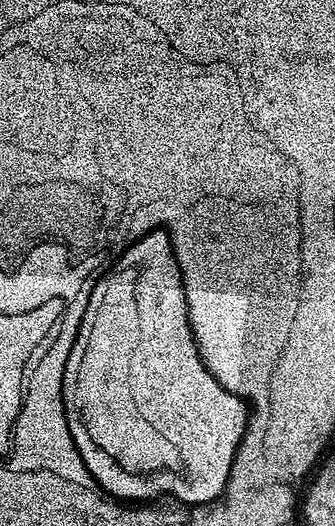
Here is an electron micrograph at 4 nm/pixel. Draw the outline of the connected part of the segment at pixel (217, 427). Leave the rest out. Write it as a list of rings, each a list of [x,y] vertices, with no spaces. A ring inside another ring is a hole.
[[[157,228],[139,238],[112,269],[96,279],[88,299],[92,306],[108,306],[108,382],[100,386],[100,394],[104,394],[100,402],[108,410],[104,414],[76,414],[76,442],[84,450],[88,466],[113,493],[127,495],[135,502],[160,490],[172,490],[172,494],[188,498],[197,508],[215,503],[228,483],[234,456],[241,449],[240,441],[248,426],[250,430],[250,411],[202,364],[190,328],[172,235]]]

